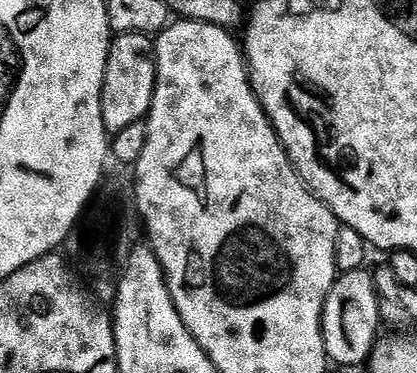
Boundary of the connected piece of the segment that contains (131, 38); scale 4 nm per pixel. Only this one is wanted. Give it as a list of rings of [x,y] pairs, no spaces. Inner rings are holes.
[[[121,33],[113,36],[108,49],[106,75],[102,87],[102,123],[109,134],[126,131],[130,123],[147,118],[156,86],[154,45],[143,33]],[[149,41],[149,42],[148,42]]]

